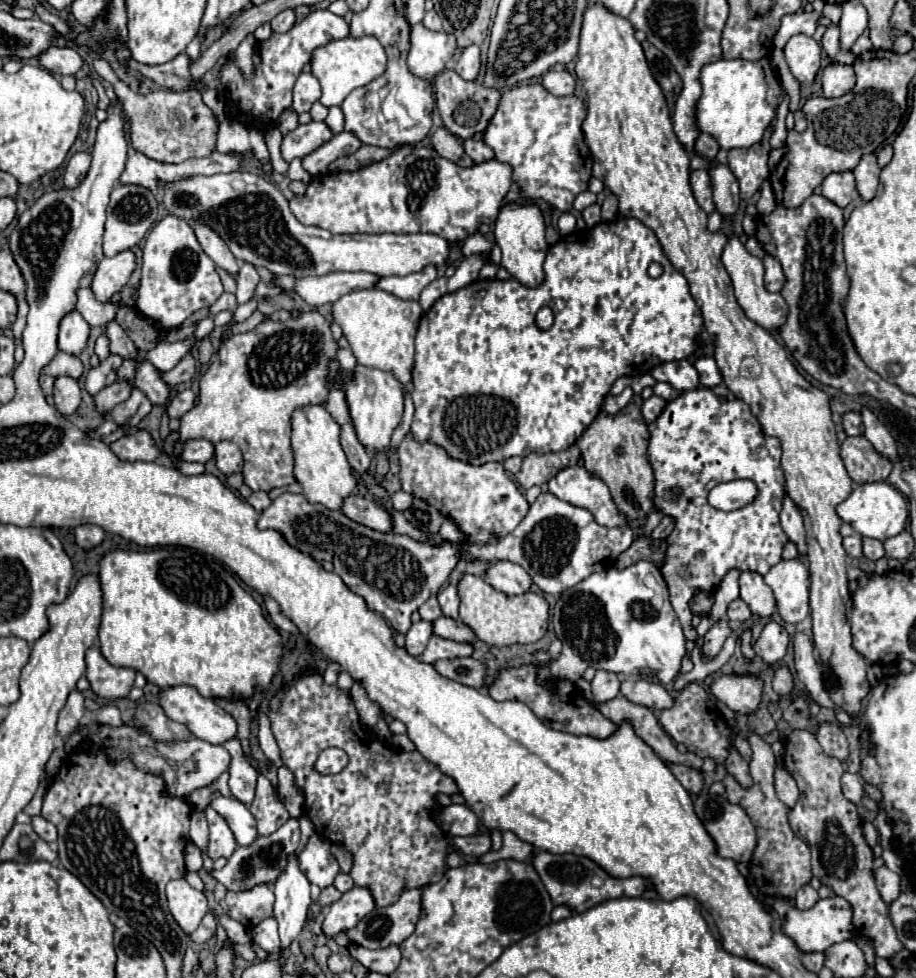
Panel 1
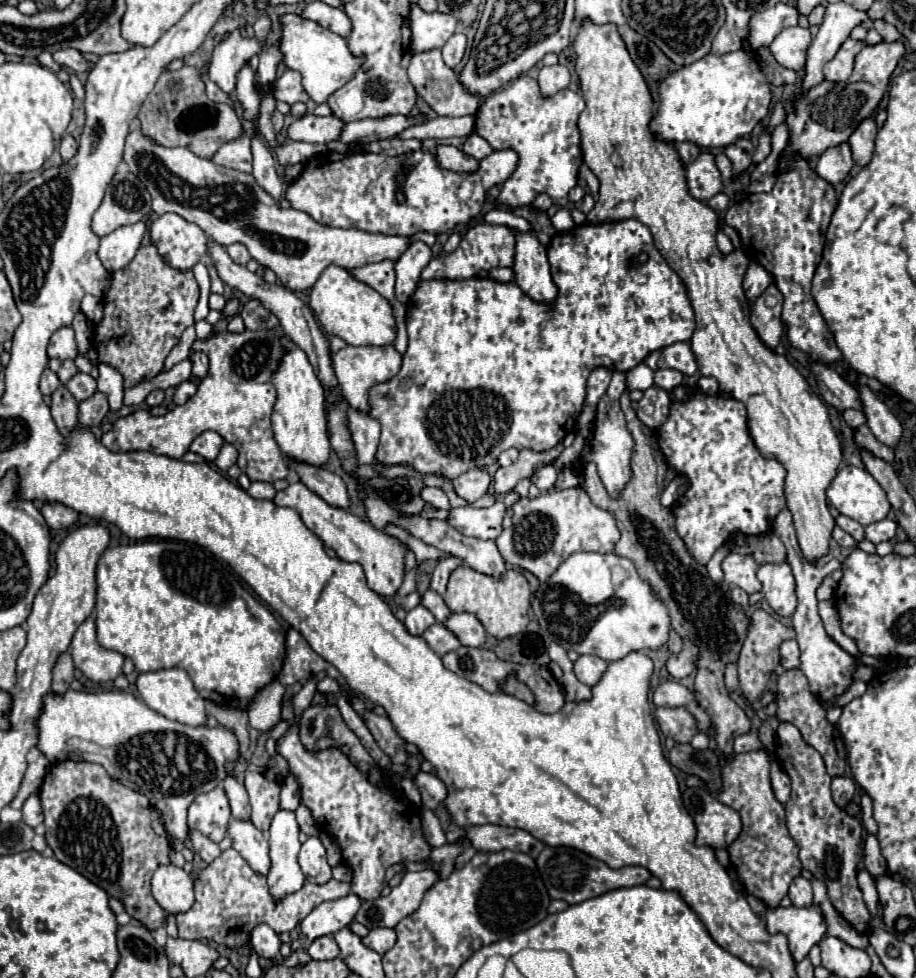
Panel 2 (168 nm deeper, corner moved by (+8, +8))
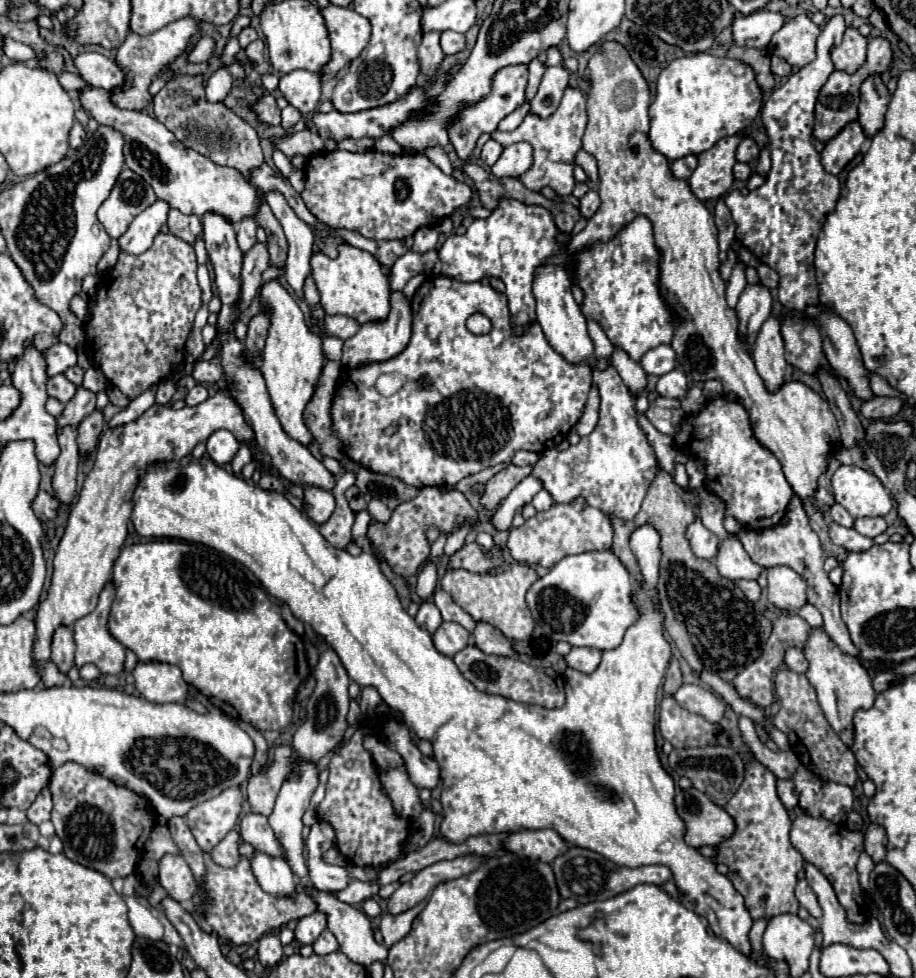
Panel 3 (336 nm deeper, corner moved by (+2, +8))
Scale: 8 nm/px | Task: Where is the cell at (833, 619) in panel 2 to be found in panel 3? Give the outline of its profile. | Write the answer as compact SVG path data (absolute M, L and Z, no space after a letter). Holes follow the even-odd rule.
M812 604L802 606L802 608L798 610L798 614L800 614L810 626L820 626L820 624L822 624L822 616L820 616L820 612L818 612Z

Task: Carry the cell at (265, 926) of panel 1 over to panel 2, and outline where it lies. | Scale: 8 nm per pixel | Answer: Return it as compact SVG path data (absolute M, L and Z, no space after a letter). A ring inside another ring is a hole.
M258 924L252 930L250 944L252 944L252 950L260 958L276 958L278 952L280 952L280 938L278 938L278 934L266 924Z

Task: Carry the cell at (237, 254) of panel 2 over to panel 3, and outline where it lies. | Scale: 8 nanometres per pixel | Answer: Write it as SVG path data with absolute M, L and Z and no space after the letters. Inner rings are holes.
M250 218L242 220L236 228L236 238L238 238L240 250L248 252L248 248L252 248L252 244L256 244L256 224L254 224L254 220L250 220Z

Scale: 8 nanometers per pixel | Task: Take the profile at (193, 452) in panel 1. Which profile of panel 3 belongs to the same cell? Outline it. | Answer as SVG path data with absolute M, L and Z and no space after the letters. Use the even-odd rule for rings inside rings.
M216 430L208 440L206 440L206 452L208 452L208 456L216 462L216 464L228 464L232 458L234 458L234 454L236 454L236 450L240 448L240 444L238 444L238 440L234 438L234 434L232 432L228 432L228 430Z

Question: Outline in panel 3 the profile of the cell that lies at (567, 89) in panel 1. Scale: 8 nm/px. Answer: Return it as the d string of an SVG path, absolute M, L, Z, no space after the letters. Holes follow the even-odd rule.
M548 66L544 72L540 90L530 104L530 112L542 118L550 116L558 108L560 98L568 88L568 80L570 80L570 74L564 66Z

